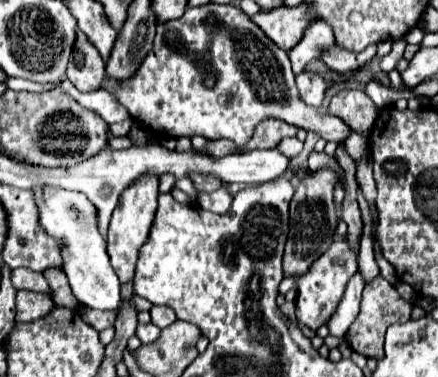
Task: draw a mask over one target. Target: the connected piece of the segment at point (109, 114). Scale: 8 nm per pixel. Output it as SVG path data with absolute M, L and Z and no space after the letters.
M67 79L61 83L61 89L67 91L69 95L73 95L83 107L93 109L95 113L99 113L109 125L129 119L129 111L127 111L111 93L107 93L107 91L103 91L103 89L97 89L97 91L93 91L93 93L81 93L81 91L77 91Z

